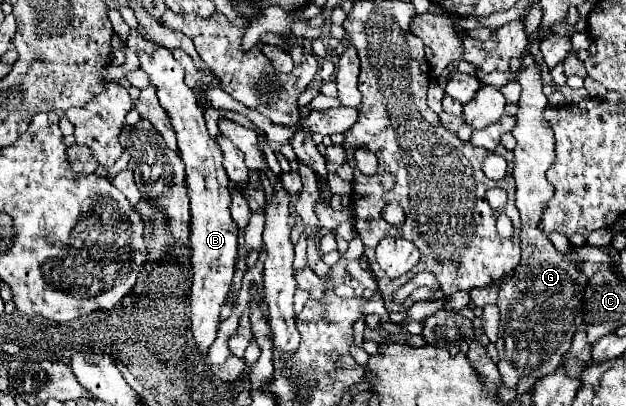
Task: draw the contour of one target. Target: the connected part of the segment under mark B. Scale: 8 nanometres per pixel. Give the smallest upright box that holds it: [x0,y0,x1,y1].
[139,46,239,356]

